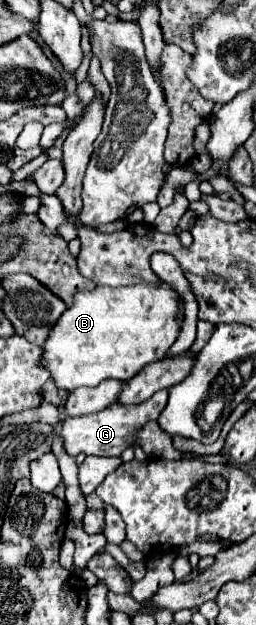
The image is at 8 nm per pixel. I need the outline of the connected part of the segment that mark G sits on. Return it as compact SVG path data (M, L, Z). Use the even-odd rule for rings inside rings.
M161 390L141 404L133 404L133 406L125 406L125 408L121 408L121 404L111 404L109 408L105 408L97 414L65 418L63 428L61 428L63 448L69 456L77 456L81 452L87 456L121 456L121 452L133 444L135 432L139 432L145 422L157 420L157 416L165 408L165 404L167 404L167 390Z

